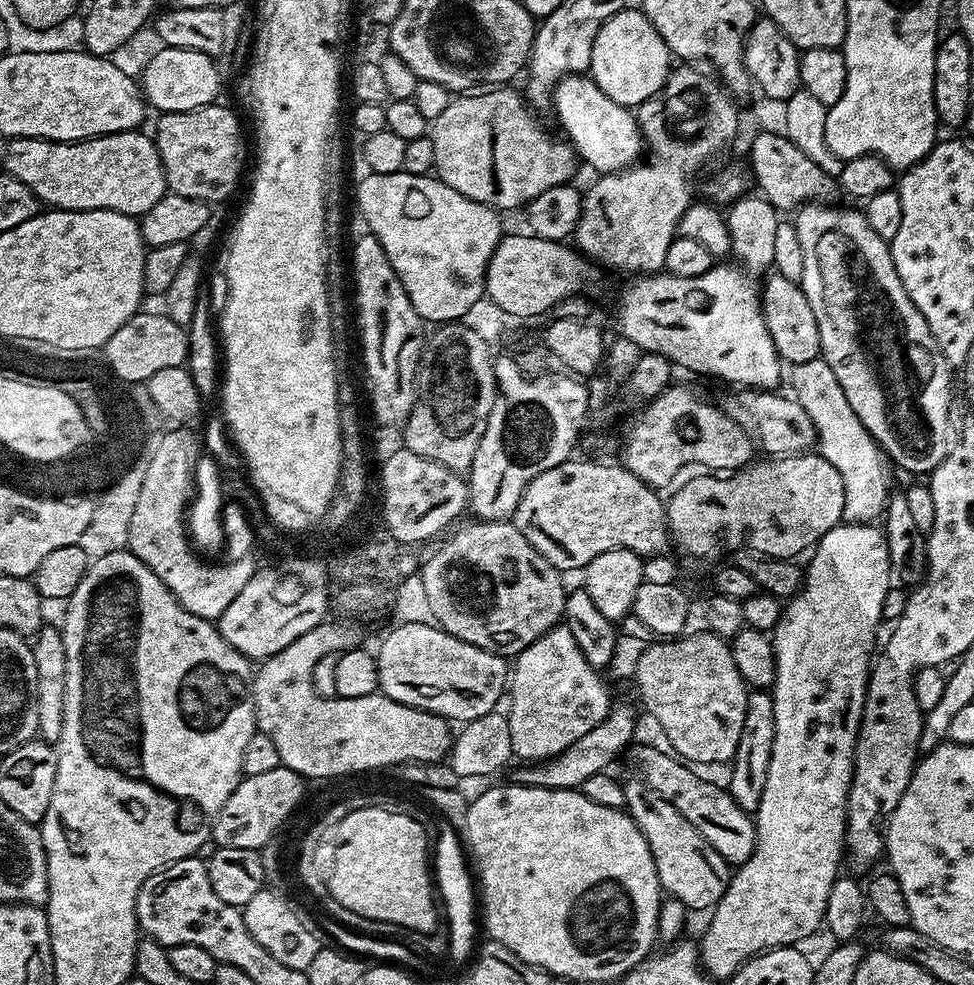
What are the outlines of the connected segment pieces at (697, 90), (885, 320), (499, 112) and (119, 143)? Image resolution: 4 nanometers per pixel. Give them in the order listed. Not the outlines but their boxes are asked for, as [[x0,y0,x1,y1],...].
[[574,66,738,274],[794,202,950,474],[430,86,578,210],[3,131,168,218]]

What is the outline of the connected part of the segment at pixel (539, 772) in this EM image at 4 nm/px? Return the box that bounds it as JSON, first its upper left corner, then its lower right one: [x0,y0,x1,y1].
[511,703,636,789]

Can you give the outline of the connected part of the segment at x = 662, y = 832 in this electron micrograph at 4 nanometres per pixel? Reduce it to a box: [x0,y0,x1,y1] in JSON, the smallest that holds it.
[624,779,733,913]

